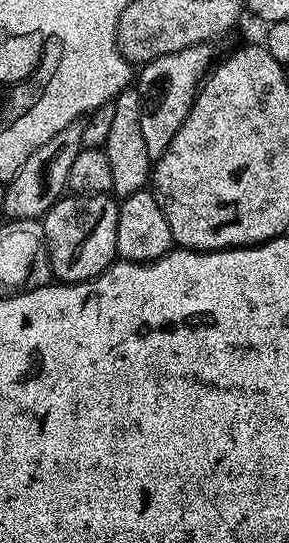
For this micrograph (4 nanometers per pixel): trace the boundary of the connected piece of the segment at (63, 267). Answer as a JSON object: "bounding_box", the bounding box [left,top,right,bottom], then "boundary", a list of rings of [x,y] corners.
{"bounding_box":[41,193,118,283],"boundary":[[[70,193],[52,204],[41,224],[46,234],[46,248],[50,254],[53,278],[63,283],[83,283],[105,273],[111,263],[115,262],[118,253],[117,220],[118,203],[109,194]]]}

